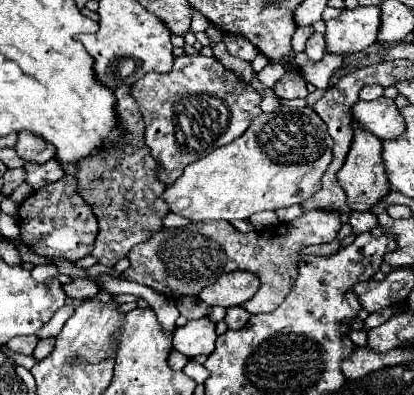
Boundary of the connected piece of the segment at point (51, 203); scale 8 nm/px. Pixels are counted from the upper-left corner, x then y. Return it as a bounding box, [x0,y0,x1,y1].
[18,174,98,262]

